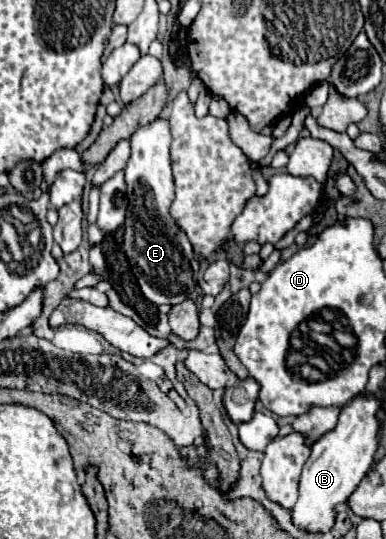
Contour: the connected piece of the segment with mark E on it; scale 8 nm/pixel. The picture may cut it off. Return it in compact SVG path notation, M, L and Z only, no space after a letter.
M156 118L150 124L138 126L136 132L130 136L132 154L124 168L124 178L128 186L128 214L124 222L124 244L122 250L128 256L128 262L132 266L132 272L136 276L136 282L142 290L142 296L150 300L152 304L180 304L182 300L190 298L190 294L196 290L196 272L192 270L192 246L186 238L186 234L176 226L174 218L170 216L168 208L174 200L174 180L170 170L170 124L166 118Z

